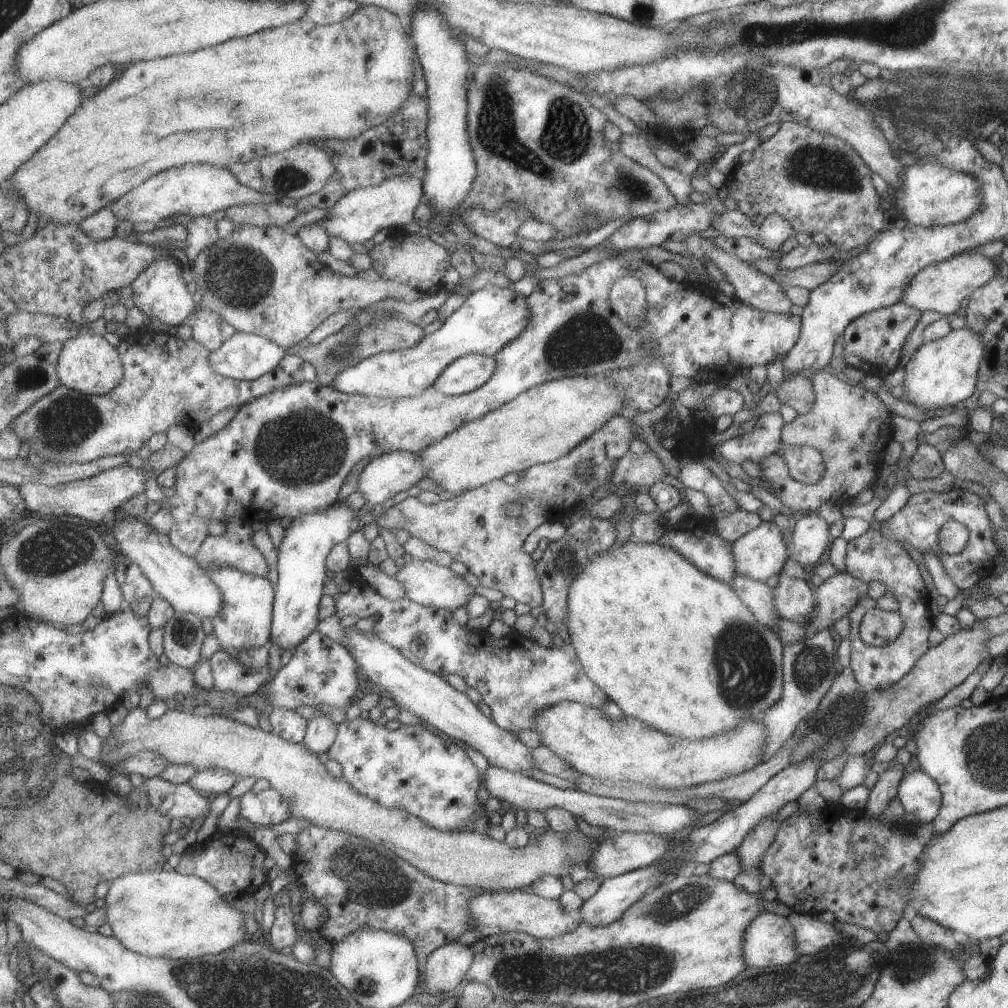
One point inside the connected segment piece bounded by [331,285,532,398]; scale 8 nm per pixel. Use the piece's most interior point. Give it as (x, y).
(491, 318)

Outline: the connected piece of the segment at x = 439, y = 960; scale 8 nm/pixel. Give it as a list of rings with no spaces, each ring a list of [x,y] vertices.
[[[456,941],[436,950],[426,969],[426,990],[434,996],[444,996],[456,990],[475,964],[476,950]]]

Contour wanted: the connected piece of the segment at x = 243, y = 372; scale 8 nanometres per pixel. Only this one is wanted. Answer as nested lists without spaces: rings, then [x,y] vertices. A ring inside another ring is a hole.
[[[237,331],[218,352],[212,352],[212,366],[216,372],[241,381],[253,381],[278,369],[289,351],[276,340],[264,335]]]

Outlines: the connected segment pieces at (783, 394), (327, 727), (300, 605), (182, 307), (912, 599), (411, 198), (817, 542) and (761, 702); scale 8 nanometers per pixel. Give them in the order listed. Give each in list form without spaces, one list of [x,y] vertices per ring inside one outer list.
[[[809,374],[786,375],[778,386],[778,398],[781,404],[787,404],[796,410],[798,415],[808,414],[815,401],[815,392]]]
[[[322,714],[321,717],[316,716],[311,720],[308,719],[308,734],[306,734],[303,743],[314,754],[329,752],[338,740],[339,725],[333,721],[329,714]]]
[[[336,502],[328,510],[304,514],[287,530],[280,549],[278,550],[279,583],[277,584],[277,599],[275,602],[275,621],[273,624],[273,641],[286,650],[296,650],[308,637],[318,630],[320,626],[320,610],[322,598],[328,589],[328,556],[334,546],[347,540],[360,531],[360,517],[363,512],[354,510],[346,502]]]
[[[172,256],[154,262],[132,285],[136,306],[140,307],[148,316],[154,316],[170,326],[182,326],[196,311],[200,303],[194,296],[195,288],[184,278],[184,267]]]
[[[869,528],[866,533],[847,542],[845,559],[846,573],[854,578],[869,583],[878,580],[886,585],[888,591],[899,599],[899,612],[904,622],[902,634],[888,643],[886,646],[876,647],[866,644],[860,636],[860,625],[865,612],[873,609],[876,605],[870,597],[862,598],[858,606],[849,614],[851,640],[851,663],[852,674],[860,686],[878,689],[880,686],[890,686],[898,682],[905,674],[908,674],[918,658],[930,648],[928,634],[934,626],[930,612],[929,600],[924,582],[918,565],[910,557],[908,550],[894,540],[888,540],[880,531]]]
[[[409,175],[396,176],[380,186],[350,191],[334,208],[330,209],[330,217],[321,224],[331,236],[340,236],[350,244],[368,242],[380,230],[388,228],[392,231],[415,222],[416,210],[422,204],[424,195],[426,189],[422,178]]]
[[[817,513],[804,515],[792,525],[792,544],[788,547],[788,559],[803,567],[817,565],[823,561],[830,548],[832,538],[830,526]]]
[[[632,540],[622,544],[614,542],[610,550],[592,556],[590,562],[584,566],[584,572],[572,584],[569,609],[566,629],[580,655],[580,660],[584,663],[587,674],[604,690],[609,700],[619,703],[626,717],[638,718],[664,734],[688,738],[688,740],[700,740],[722,732],[730,732],[744,720],[761,720],[766,710],[782,696],[784,688],[782,654],[785,647],[782,640],[770,628],[758,622],[754,613],[741,598],[738,598],[731,585],[702,572],[670,546],[664,546],[658,542],[636,544]]]

